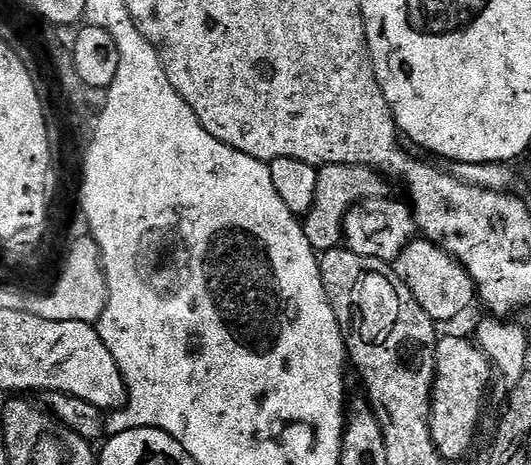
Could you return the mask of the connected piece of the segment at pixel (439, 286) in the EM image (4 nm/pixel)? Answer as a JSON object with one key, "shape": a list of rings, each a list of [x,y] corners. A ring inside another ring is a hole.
{"shape":[[[425,237],[412,238],[411,243],[396,256],[393,269],[397,276],[401,276],[409,292],[413,292],[413,300],[417,300],[417,304],[421,304],[421,308],[425,308],[427,315],[437,324],[451,322],[461,317],[471,305],[476,305],[475,281],[467,269],[452,254]]]}

